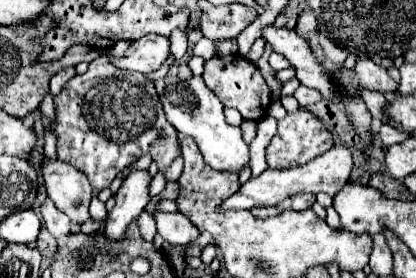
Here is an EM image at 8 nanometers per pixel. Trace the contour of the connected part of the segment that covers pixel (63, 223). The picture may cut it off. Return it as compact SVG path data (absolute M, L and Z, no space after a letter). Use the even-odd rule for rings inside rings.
M44 200L38 210L40 210L40 216L42 216L44 228L46 228L58 242L62 242L62 238L66 238L68 230L74 230L70 218L68 218L66 214L60 214L60 210L56 210L56 206L52 206L50 200Z

